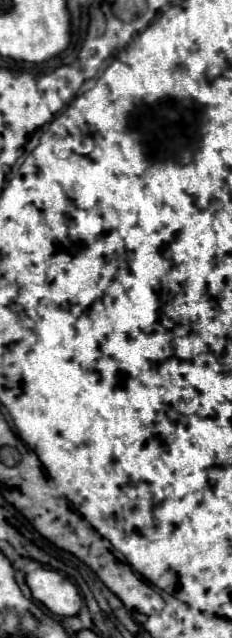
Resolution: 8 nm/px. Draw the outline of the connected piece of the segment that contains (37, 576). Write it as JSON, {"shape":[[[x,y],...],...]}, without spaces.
{"shape":[[[39,567],[25,575],[25,583],[31,589],[31,595],[41,601],[51,613],[61,617],[79,613],[81,597],[75,585],[61,572]]]}

